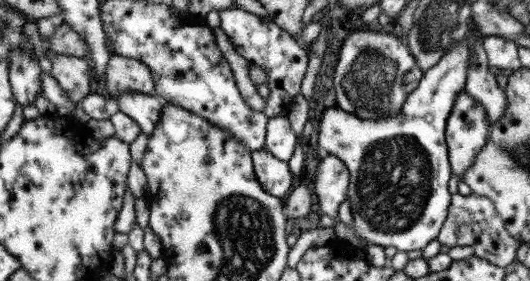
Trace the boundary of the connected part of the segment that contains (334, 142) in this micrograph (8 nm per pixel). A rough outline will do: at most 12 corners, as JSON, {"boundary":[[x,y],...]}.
{"boundary":[[471,26],[402,113],[327,108],[355,232],[427,248],[445,223],[446,121],[483,39]]}

